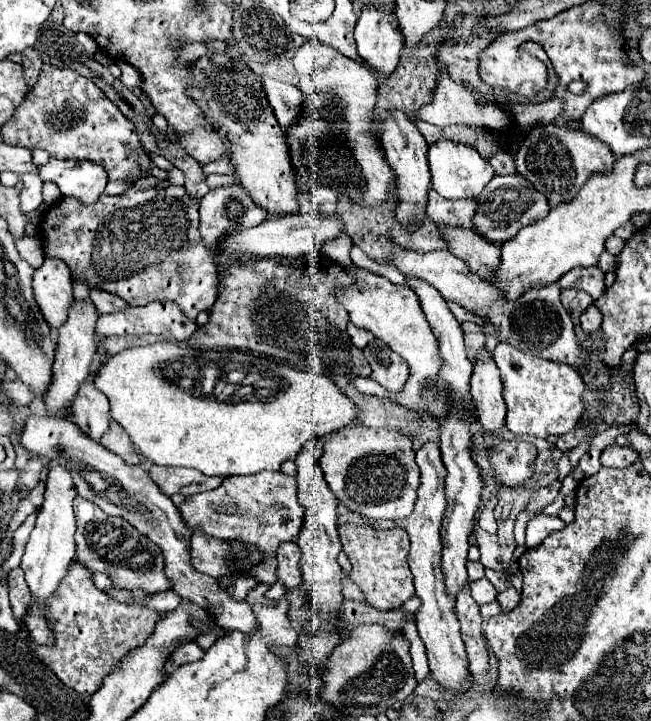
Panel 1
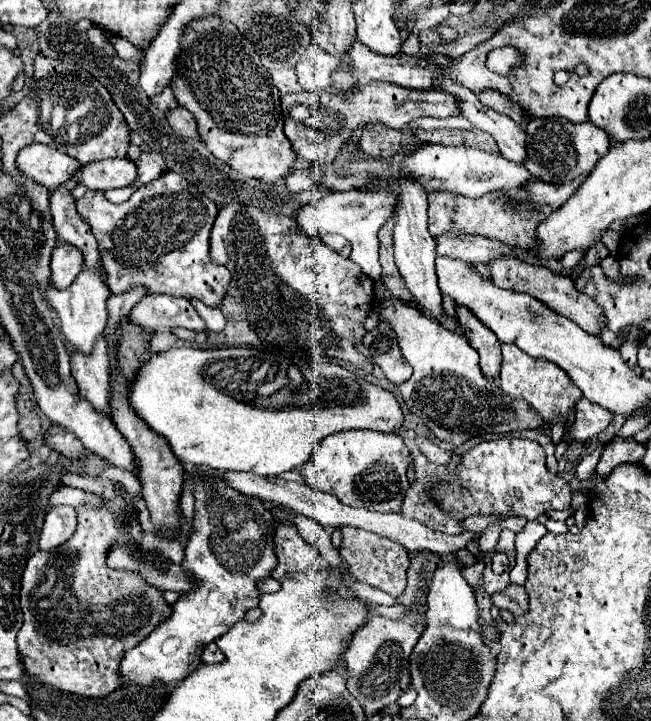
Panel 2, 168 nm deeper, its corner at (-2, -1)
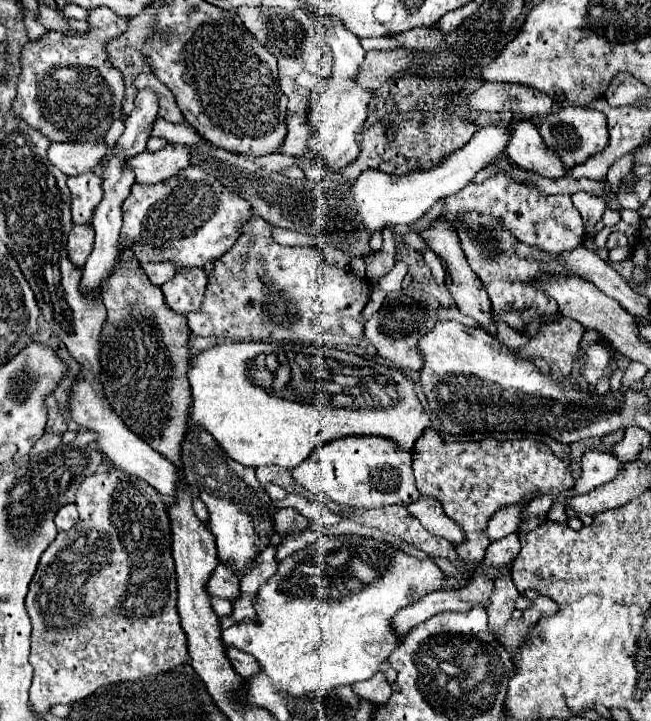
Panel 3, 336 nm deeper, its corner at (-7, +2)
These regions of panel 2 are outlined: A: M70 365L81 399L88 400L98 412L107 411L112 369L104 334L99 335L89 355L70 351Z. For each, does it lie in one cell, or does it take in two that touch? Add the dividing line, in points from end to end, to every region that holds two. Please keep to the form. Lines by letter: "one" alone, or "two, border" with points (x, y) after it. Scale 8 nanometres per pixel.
A: one

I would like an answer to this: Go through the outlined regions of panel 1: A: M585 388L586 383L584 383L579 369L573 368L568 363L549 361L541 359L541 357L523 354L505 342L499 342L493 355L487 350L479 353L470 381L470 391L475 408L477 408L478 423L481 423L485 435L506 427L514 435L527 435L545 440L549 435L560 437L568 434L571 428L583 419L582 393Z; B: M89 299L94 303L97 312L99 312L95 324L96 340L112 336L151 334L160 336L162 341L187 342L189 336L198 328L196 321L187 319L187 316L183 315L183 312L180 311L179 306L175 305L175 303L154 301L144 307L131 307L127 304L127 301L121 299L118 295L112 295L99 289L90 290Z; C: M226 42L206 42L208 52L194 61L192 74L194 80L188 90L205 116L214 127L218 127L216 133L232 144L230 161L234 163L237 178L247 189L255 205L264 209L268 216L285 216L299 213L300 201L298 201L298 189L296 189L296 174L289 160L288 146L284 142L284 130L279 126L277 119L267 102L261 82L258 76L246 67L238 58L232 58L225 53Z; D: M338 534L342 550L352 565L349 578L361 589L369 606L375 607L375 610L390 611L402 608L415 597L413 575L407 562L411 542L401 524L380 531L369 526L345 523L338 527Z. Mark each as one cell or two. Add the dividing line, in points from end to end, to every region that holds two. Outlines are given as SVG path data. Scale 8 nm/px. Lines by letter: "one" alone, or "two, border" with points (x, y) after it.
A: two, border (492, 355), (492, 359), (499, 371), (502, 398), (506, 405), (505, 426)
B: two, border (129, 307), (119, 312), (99, 314)
C: one
D: one

